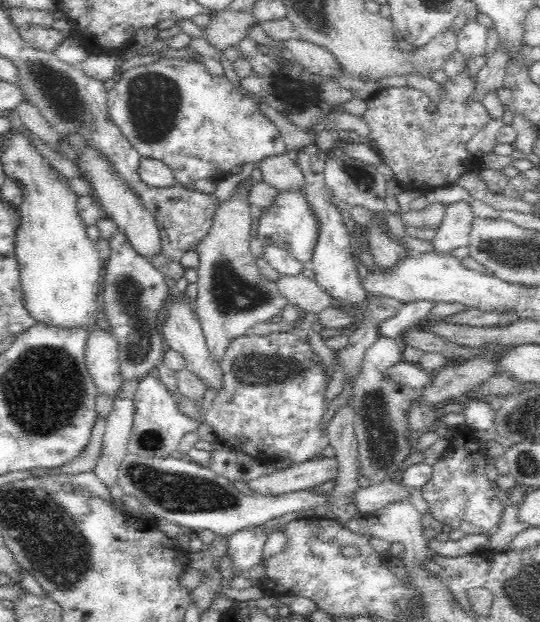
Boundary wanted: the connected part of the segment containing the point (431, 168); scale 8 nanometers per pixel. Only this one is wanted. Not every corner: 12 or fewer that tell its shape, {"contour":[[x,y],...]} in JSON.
{"contour":[[465,71],[440,97],[382,88],[363,116],[402,187],[482,171],[491,119]]}

